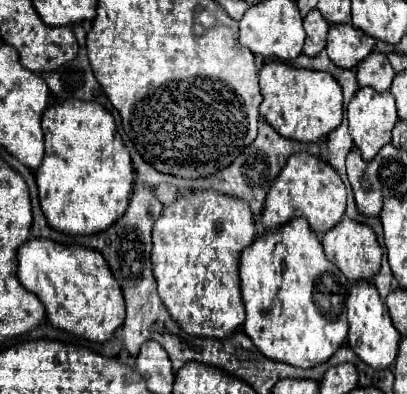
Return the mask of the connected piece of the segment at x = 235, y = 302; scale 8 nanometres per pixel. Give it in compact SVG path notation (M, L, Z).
M192 192L162 210L152 230L152 270L164 306L186 334L202 338L226 338L244 324L246 312L240 296L238 264L242 250L248 248L252 240L256 240L256 230L248 204L232 196L224 196L222 192Z

